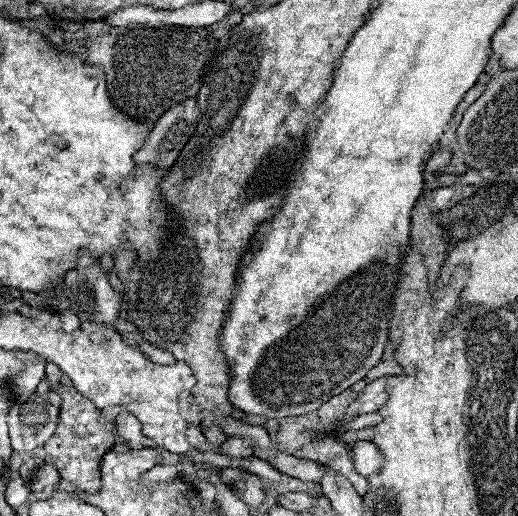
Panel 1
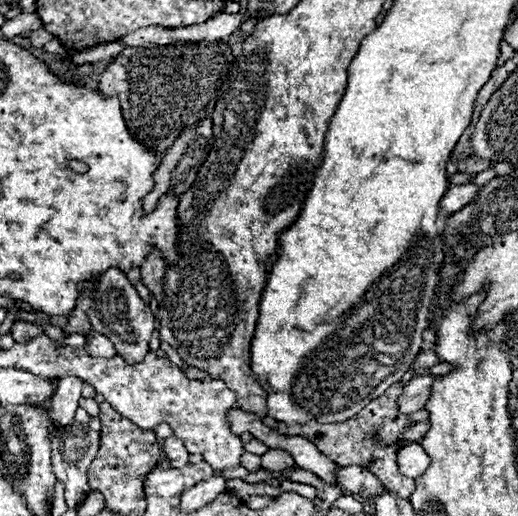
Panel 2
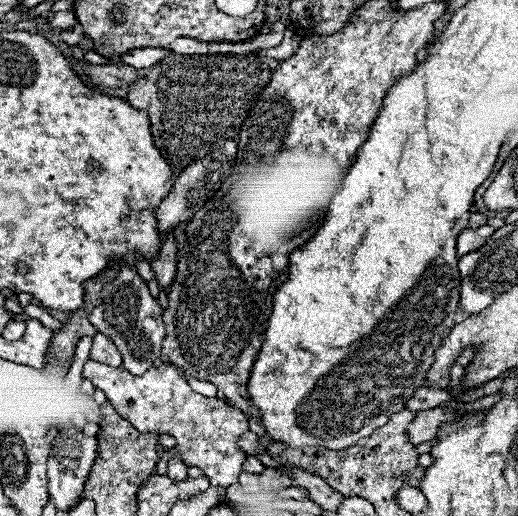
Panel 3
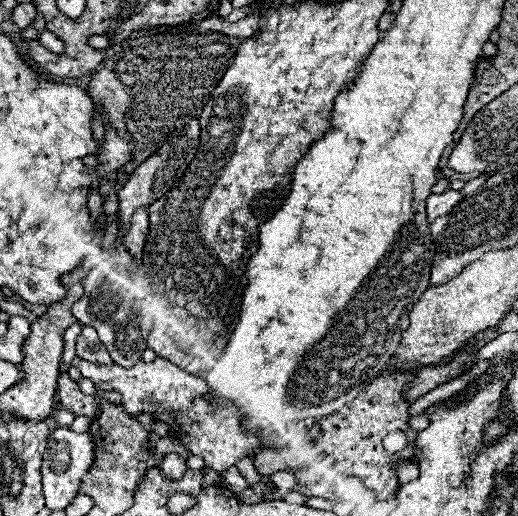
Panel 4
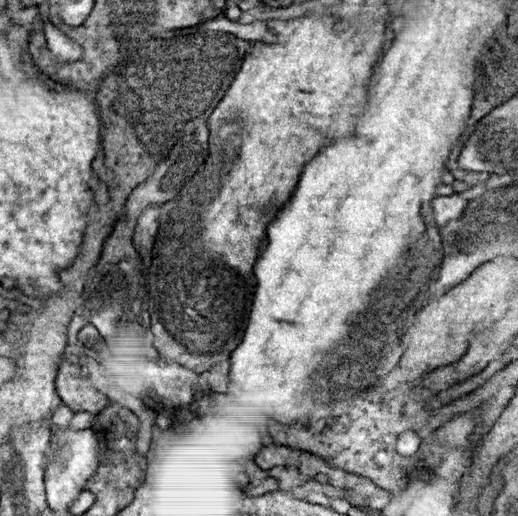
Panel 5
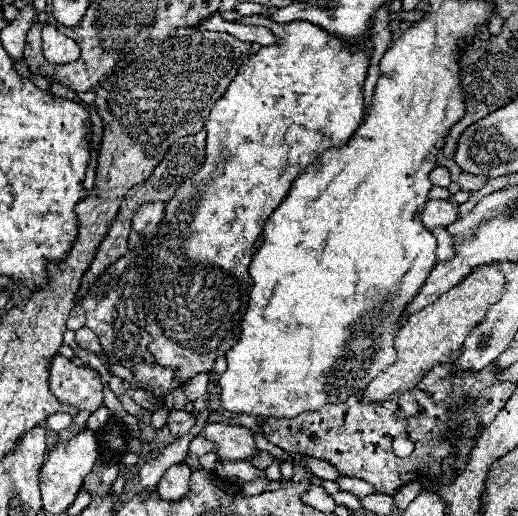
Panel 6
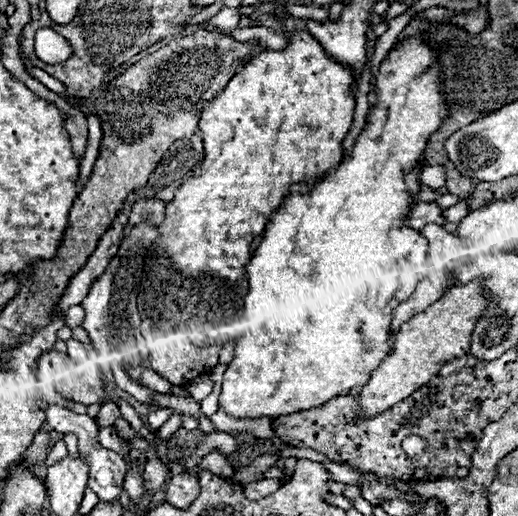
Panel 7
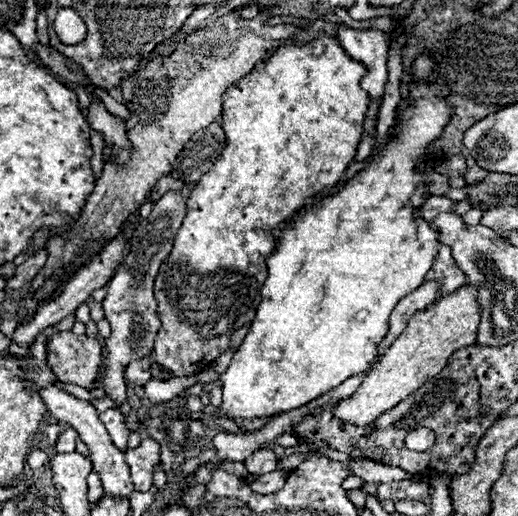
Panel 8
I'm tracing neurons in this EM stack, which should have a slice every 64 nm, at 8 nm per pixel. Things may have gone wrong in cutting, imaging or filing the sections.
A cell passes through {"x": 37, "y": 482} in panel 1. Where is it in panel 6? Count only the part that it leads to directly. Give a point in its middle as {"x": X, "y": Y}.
{"x": 84, "y": 499}

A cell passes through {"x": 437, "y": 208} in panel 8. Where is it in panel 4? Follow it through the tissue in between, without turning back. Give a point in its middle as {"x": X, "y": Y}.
{"x": 438, "y": 205}

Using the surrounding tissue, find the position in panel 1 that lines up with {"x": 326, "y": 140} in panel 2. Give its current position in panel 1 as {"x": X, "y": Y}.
{"x": 307, "y": 134}

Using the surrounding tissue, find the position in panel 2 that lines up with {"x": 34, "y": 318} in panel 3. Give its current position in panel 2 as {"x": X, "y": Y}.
{"x": 25, "y": 323}

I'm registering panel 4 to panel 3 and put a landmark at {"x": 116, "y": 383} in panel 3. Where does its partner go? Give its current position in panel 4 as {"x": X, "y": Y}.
{"x": 104, "y": 375}

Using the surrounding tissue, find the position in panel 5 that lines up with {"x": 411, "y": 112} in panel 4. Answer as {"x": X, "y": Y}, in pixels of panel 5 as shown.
{"x": 420, "y": 114}

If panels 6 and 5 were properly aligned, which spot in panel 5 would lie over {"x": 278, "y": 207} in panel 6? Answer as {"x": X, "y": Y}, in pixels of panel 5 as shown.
{"x": 282, "y": 206}

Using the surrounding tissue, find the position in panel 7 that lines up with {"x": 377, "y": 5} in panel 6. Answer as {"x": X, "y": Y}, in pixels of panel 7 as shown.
{"x": 372, "y": 7}

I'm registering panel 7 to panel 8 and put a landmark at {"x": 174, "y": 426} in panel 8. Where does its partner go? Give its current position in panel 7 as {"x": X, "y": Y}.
{"x": 169, "y": 435}

